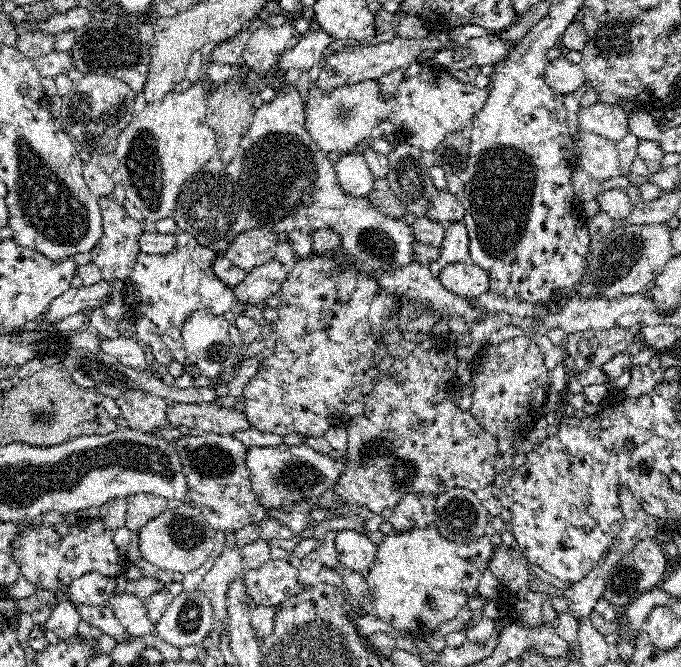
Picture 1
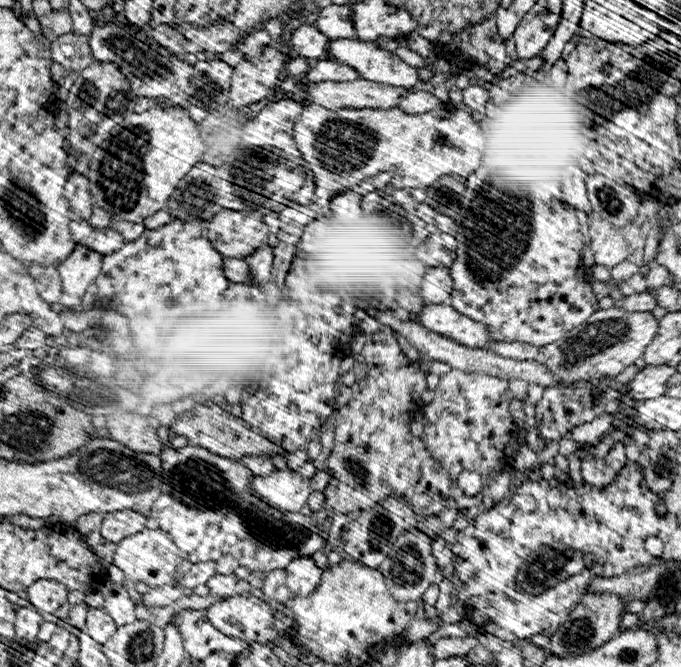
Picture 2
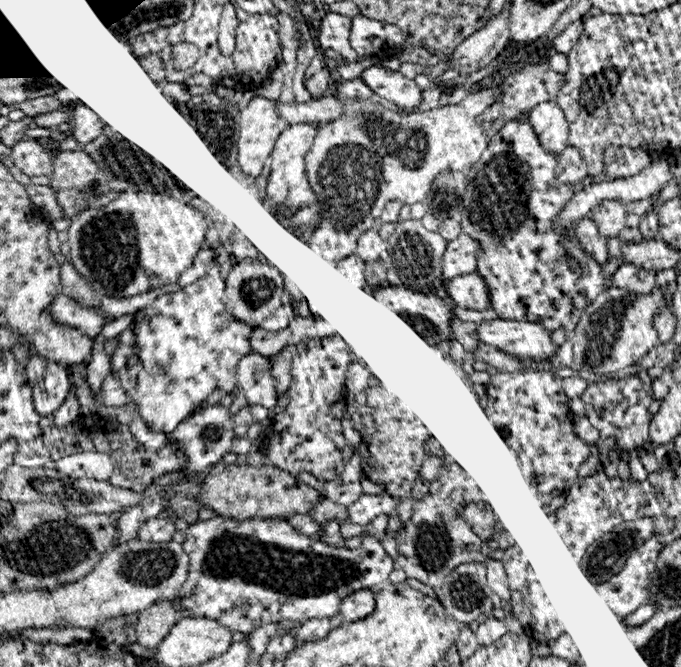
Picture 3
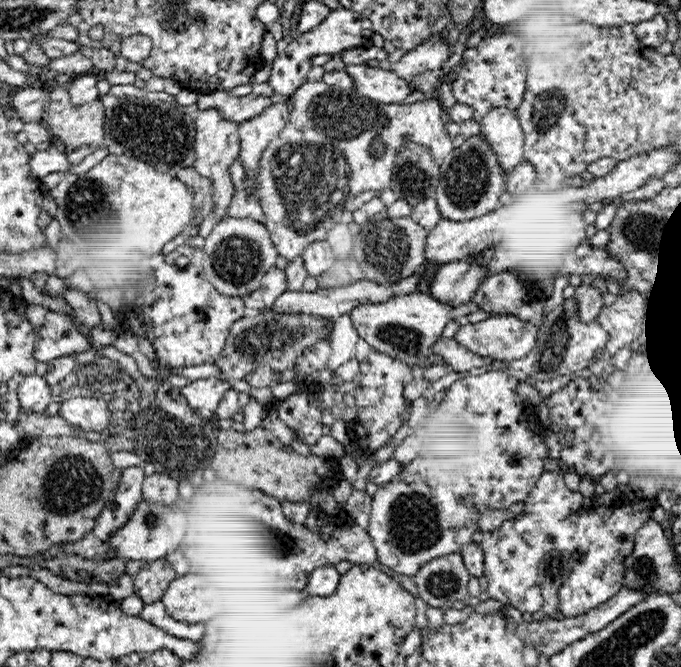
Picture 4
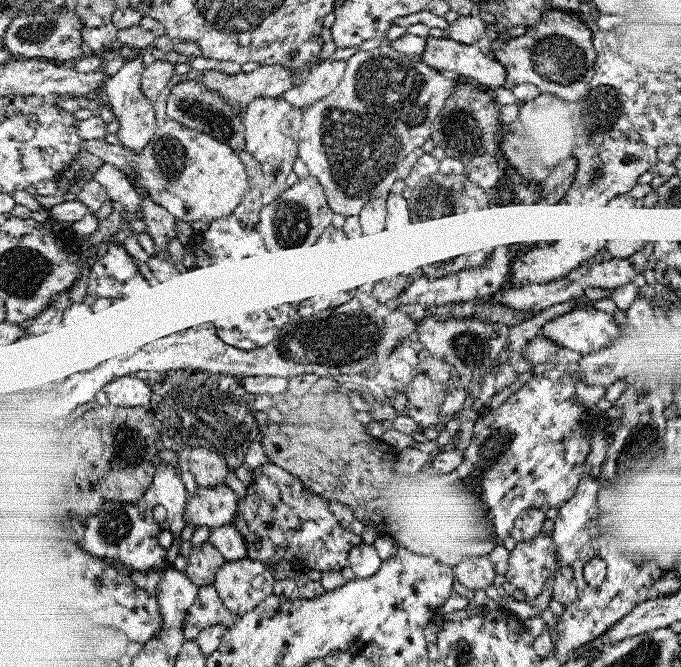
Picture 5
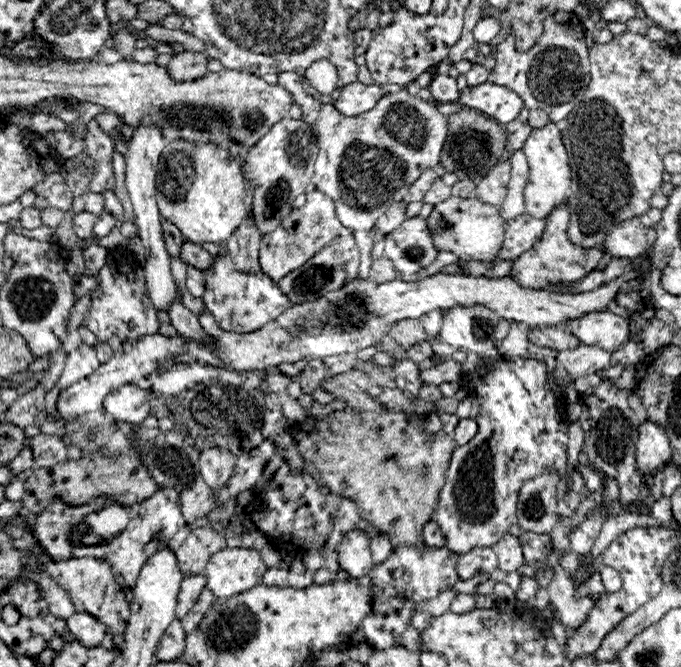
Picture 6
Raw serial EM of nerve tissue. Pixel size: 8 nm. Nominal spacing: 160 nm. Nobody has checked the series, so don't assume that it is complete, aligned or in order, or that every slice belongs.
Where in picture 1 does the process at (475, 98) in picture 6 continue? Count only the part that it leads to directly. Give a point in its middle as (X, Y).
(342, 16)

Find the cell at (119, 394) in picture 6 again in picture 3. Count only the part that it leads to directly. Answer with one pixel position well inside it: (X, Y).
(91, 465)

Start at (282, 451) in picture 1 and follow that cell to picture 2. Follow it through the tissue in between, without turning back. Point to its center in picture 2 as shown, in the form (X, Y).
(283, 489)

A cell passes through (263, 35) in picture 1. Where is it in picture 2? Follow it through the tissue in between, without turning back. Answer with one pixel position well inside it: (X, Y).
(253, 81)

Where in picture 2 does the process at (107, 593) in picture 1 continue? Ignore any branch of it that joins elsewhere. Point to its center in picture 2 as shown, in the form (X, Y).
(46, 595)

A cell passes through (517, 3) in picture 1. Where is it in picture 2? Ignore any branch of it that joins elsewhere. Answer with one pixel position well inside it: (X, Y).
(534, 32)

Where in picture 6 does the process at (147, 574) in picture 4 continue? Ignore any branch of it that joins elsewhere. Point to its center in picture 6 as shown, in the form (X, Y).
(193, 555)

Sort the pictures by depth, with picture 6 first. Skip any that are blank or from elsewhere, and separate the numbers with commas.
6, 5, 4, 3, 2, 1

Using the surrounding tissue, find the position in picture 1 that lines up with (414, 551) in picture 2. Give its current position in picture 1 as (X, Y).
(466, 516)

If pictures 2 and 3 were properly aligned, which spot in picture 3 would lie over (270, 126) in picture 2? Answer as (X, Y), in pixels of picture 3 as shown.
(285, 159)

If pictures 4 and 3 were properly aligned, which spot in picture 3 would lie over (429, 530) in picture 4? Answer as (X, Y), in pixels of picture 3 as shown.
(454, 550)

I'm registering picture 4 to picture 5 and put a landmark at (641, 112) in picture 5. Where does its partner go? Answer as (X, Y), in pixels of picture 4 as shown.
(583, 126)

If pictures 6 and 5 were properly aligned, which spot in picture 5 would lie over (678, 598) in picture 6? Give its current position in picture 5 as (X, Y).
(643, 628)

